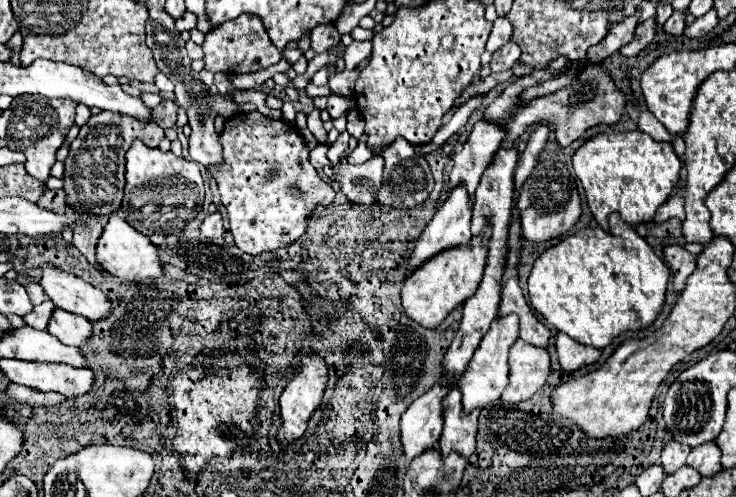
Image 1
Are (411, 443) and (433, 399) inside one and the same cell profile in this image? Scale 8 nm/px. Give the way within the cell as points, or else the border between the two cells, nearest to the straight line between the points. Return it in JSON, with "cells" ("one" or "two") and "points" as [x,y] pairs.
{"cells":"one","points":[[417,419]]}

